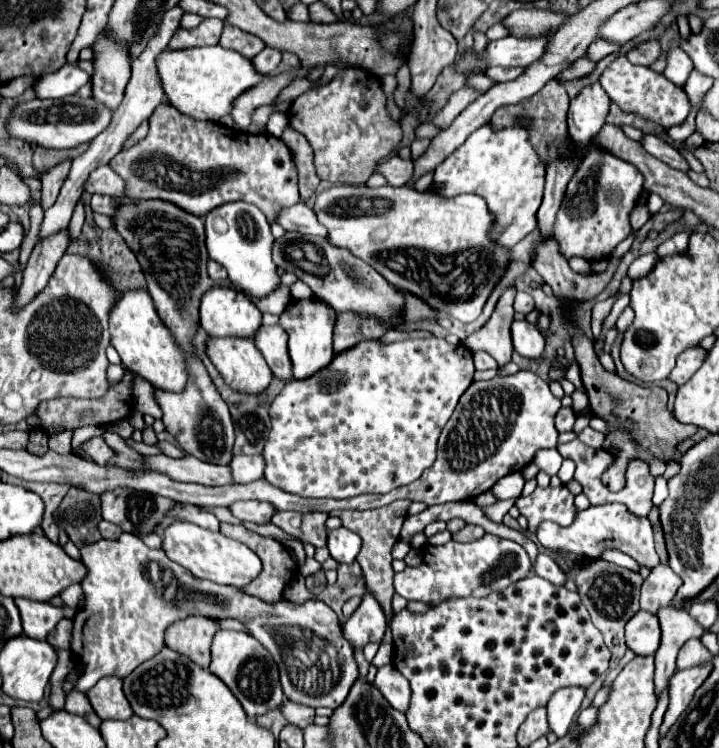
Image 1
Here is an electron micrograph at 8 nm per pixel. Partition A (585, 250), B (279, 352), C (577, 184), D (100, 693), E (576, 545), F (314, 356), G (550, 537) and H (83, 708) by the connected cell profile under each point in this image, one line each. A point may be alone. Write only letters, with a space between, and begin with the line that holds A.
A C
B
D
E G
F
H

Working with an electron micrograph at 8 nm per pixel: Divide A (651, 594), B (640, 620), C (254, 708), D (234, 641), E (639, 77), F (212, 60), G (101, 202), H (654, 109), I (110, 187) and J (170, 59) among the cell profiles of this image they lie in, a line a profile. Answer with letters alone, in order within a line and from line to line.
A
B
C D
E H
F J
G
I

